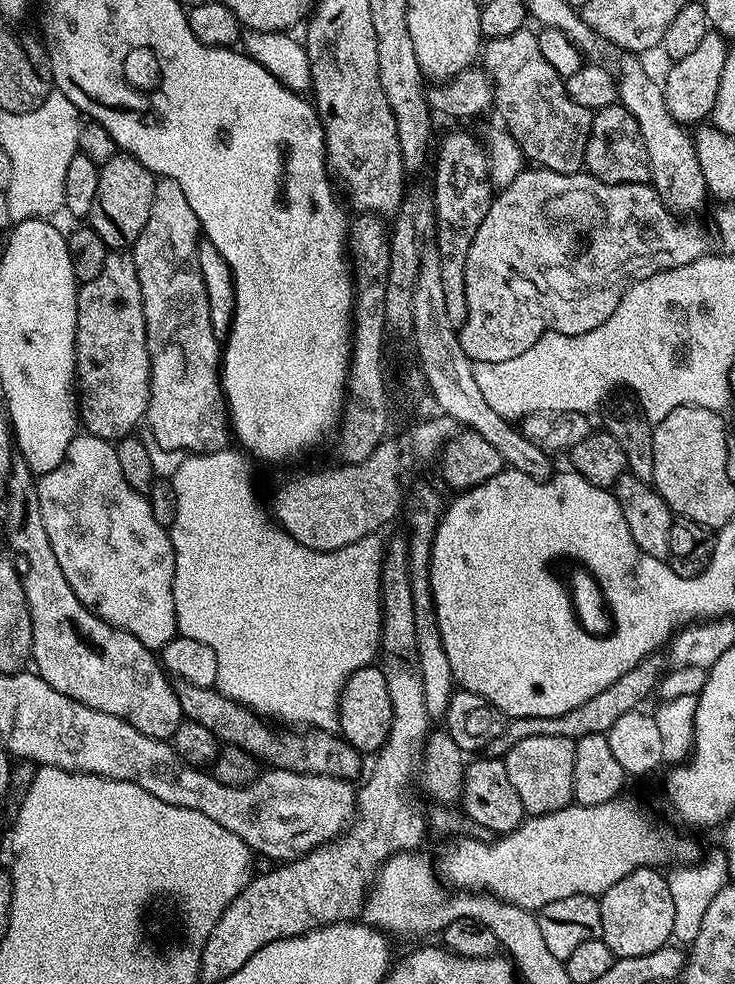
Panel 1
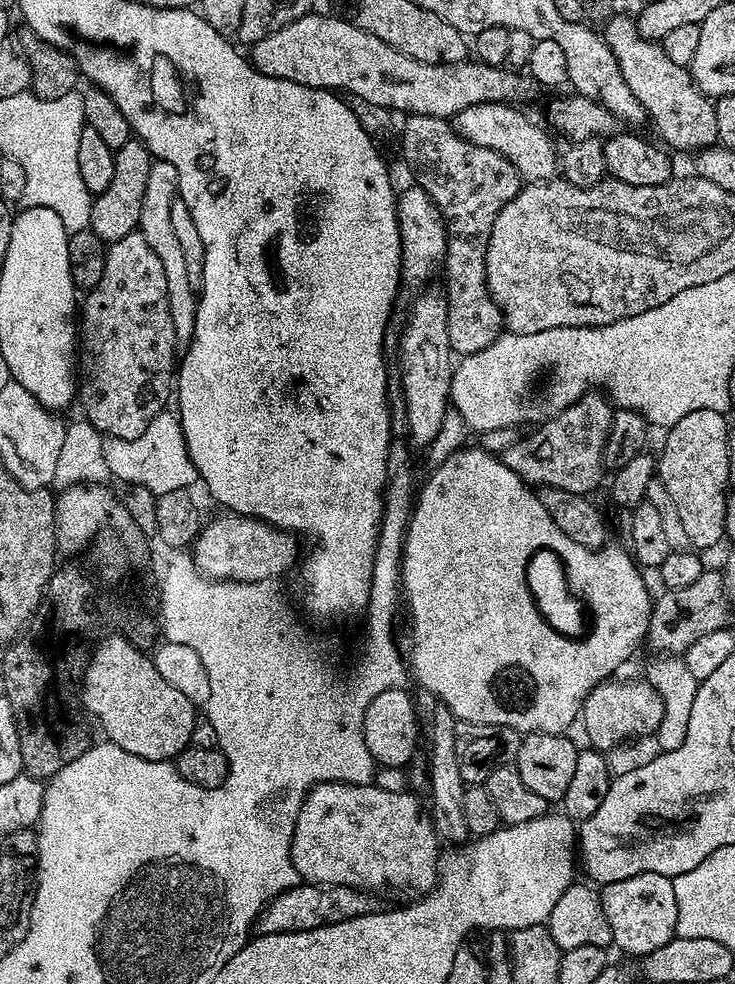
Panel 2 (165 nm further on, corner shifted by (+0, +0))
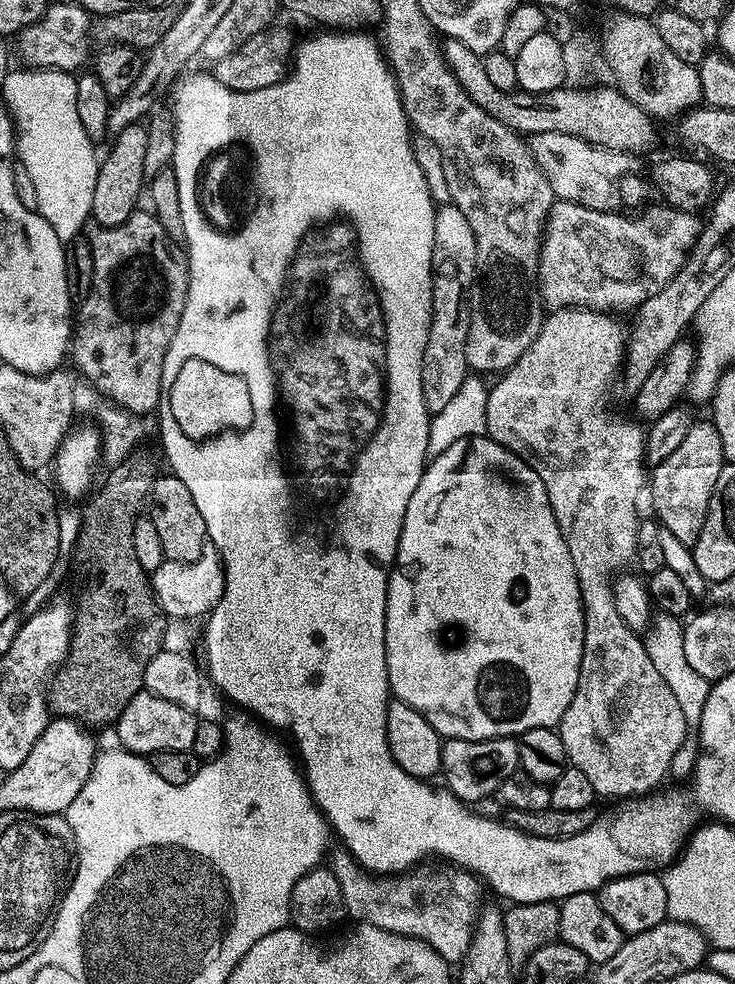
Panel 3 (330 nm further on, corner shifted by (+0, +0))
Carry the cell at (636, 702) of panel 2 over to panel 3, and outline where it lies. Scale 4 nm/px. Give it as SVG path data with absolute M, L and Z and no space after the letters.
M558 308L549 311L544 317L544 324L540 328L538 338L510 366L507 372L499 377L496 385L492 384L488 389L488 401L486 402L486 435L494 442L506 446L506 450L513 452L518 458L527 462L542 478L542 486L546 486L546 494L550 498L550 506L554 510L554 518L558 522L558 530L562 530L562 538L566 542L566 550L570 550L570 558L574 562L574 570L578 578L580 587L580 601L584 604L584 641L582 642L582 662L578 670L578 686L574 690L574 698L570 706L566 706L566 714L562 714L558 731L562 738L562 746L568 755L568 764L573 768L582 770L586 778L590 781L590 786L594 786L597 797L616 796L612 798L635 798L659 789L664 780L664 775L672 772L672 759L674 754L678 754L678 746L682 744L682 738L686 736L686 714L682 714L682 706L678 706L678 698L674 698L674 690L666 686L662 674L658 674L654 662L650 662L650 654L646 654L646 646L643 639L637 633L622 622L622 617L618 615L618 610L614 606L614 594L612 593L612 580L610 577L624 563L631 561L636 555L636 539L638 538L638 526L640 520L636 516L636 499L640 496L640 491L646 488L646 463L644 459L644 439L645 429L639 423L627 424L624 420L611 420L604 416L600 409L600 399L604 396L604 391L608 388L608 383L617 375L618 367L623 359L624 345L626 343L623 335L616 336L616 324L611 315L604 312L593 312L587 308Z

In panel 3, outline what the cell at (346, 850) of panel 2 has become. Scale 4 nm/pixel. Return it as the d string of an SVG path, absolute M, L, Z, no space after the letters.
M339 850L332 856L330 871L340 885L340 893L344 896L344 906L347 915L353 916L353 921L361 924L373 924L382 930L390 930L403 936L413 936L424 940L431 948L438 950L438 954L449 962L463 961L468 953L468 946L472 941L472 930L478 915L478 903L481 885L477 877L471 872L453 866L448 862L428 865L427 862L419 866L412 866L399 874L373 874L368 871L347 850Z

